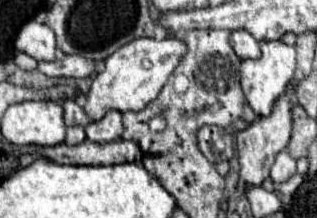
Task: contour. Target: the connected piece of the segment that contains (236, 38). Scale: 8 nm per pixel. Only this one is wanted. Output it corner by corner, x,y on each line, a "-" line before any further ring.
232,31
230,45
242,61
244,59
260,59
260,43
246,31

